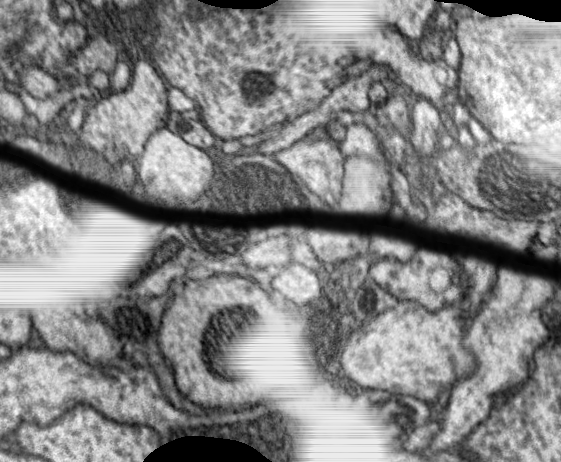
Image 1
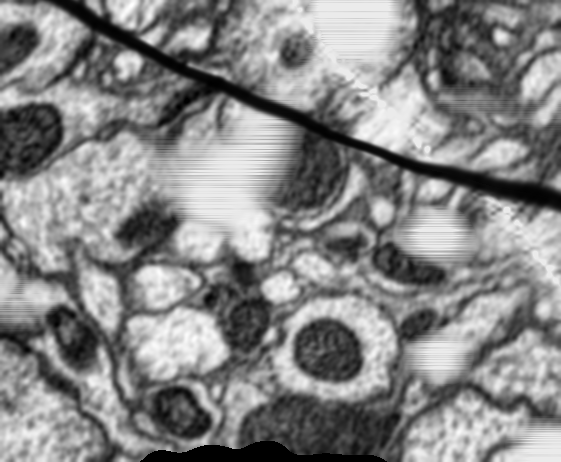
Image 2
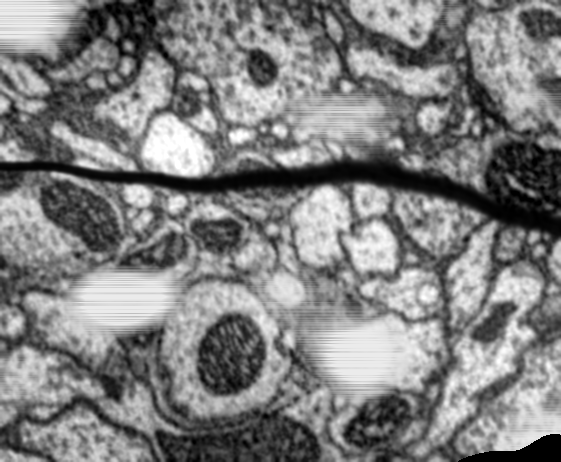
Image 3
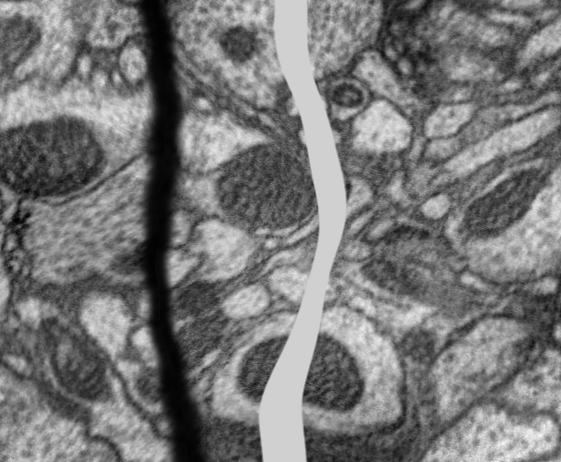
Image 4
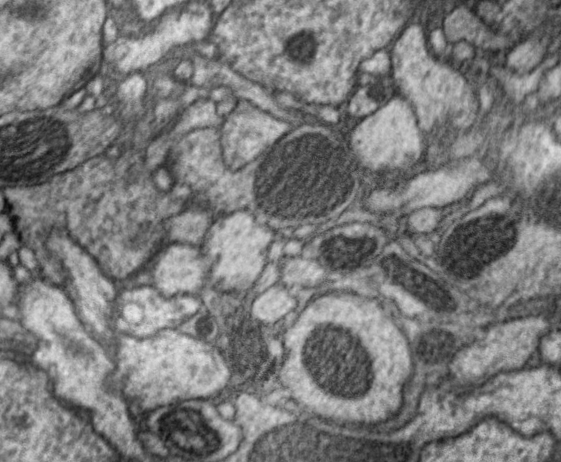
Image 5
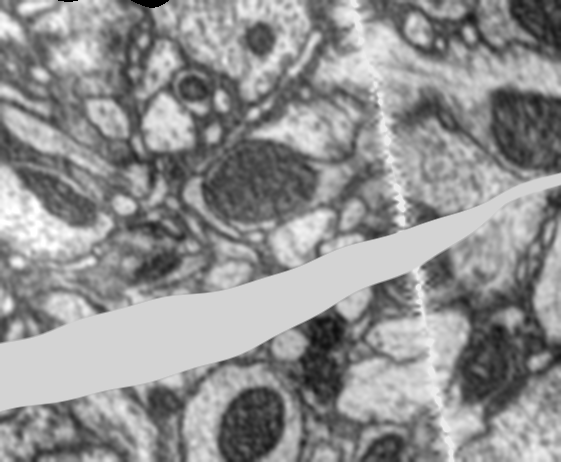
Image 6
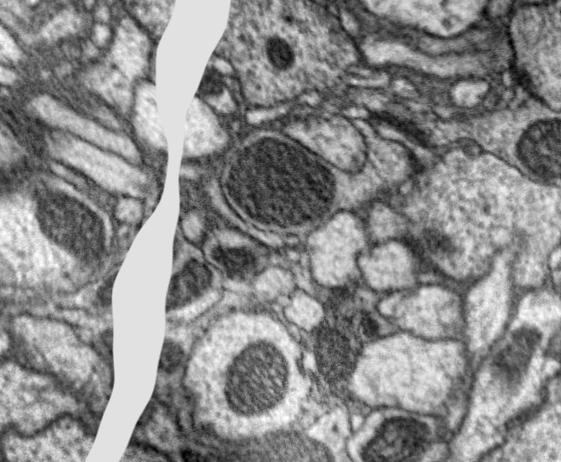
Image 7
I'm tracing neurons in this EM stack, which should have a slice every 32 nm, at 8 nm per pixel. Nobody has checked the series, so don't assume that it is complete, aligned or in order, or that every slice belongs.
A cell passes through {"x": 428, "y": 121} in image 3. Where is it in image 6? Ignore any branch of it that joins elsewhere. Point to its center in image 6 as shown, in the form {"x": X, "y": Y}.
{"x": 417, "y": 27}

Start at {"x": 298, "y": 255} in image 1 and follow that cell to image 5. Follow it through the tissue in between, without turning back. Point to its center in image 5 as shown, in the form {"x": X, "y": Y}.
{"x": 270, "y": 275}

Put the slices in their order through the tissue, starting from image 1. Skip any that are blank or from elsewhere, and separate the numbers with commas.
1, 5, 3, 7, 2, 4, 6

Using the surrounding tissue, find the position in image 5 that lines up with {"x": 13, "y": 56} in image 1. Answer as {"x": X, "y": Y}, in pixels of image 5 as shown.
{"x": 549, "y": 31}

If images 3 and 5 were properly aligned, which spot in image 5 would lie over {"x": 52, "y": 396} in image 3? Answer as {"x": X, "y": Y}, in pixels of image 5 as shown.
{"x": 518, "y": 411}

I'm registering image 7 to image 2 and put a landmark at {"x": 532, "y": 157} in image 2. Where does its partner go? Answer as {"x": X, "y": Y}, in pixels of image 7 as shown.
{"x": 21, "y": 113}

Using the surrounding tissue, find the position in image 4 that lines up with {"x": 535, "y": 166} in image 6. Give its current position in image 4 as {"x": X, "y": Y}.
{"x": 50, "y": 192}

